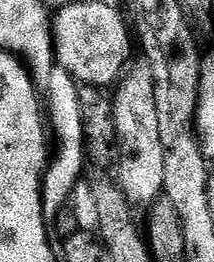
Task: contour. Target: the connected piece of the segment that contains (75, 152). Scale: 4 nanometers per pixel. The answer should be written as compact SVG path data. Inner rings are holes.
M55 64L52 77L44 87L44 102L48 107L48 122L52 127L52 138L56 149L47 165L46 173L42 176L42 215L47 227L53 228L56 216L66 206L71 205L74 189L78 182L83 181L82 165L87 165L86 137L84 136L84 120L80 112L80 83L71 76L68 68Z

